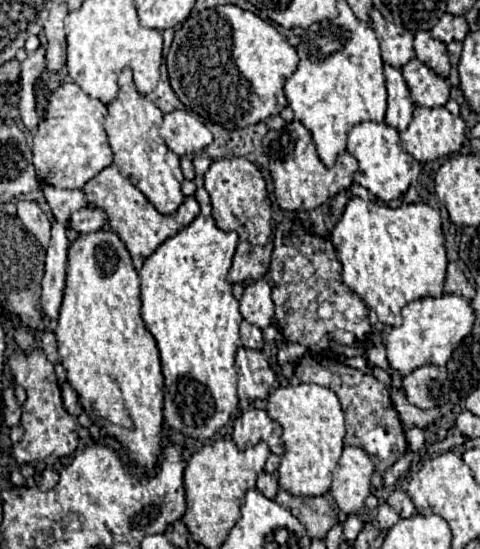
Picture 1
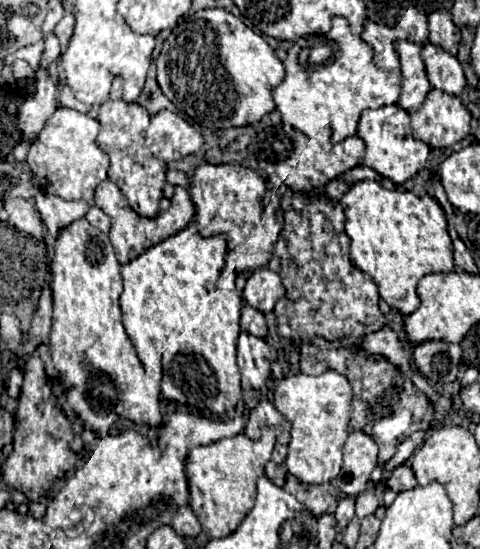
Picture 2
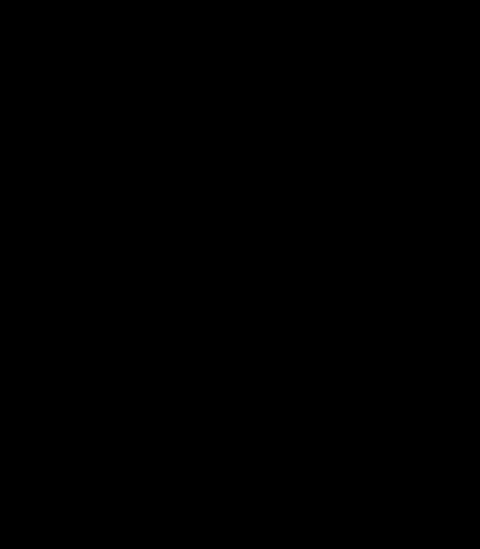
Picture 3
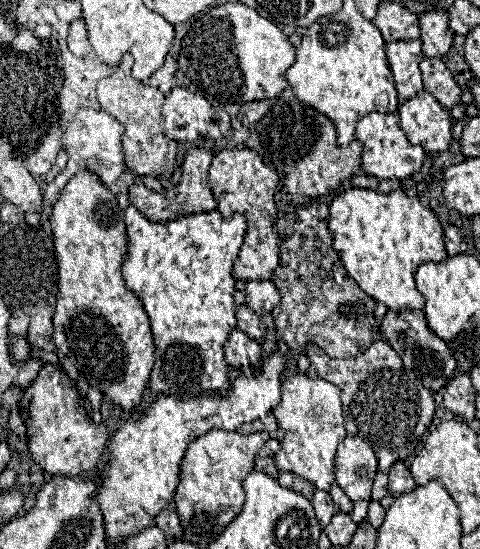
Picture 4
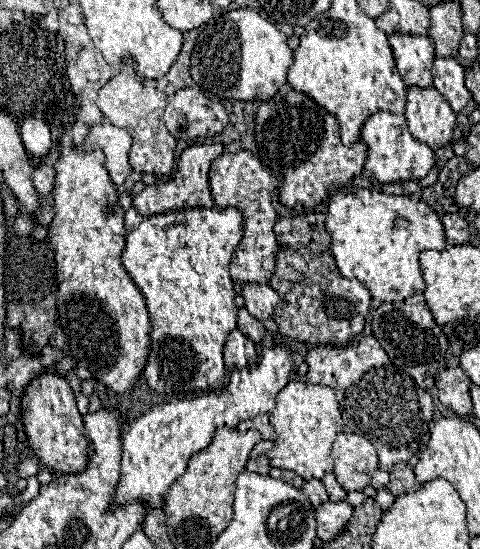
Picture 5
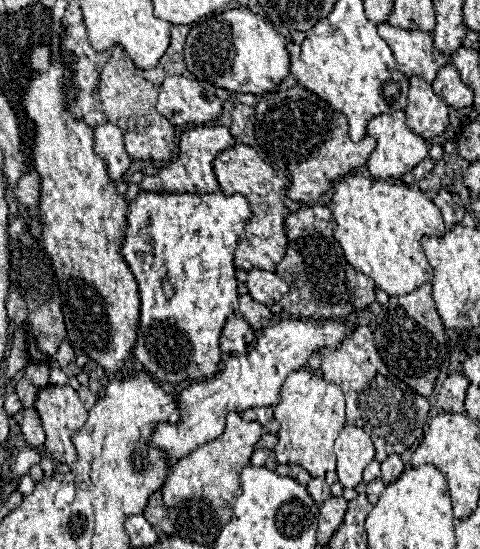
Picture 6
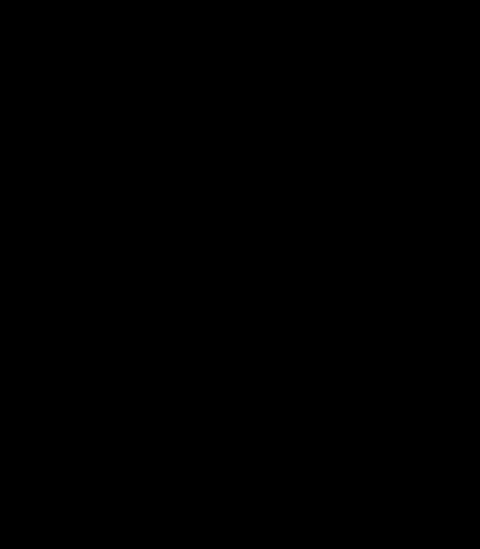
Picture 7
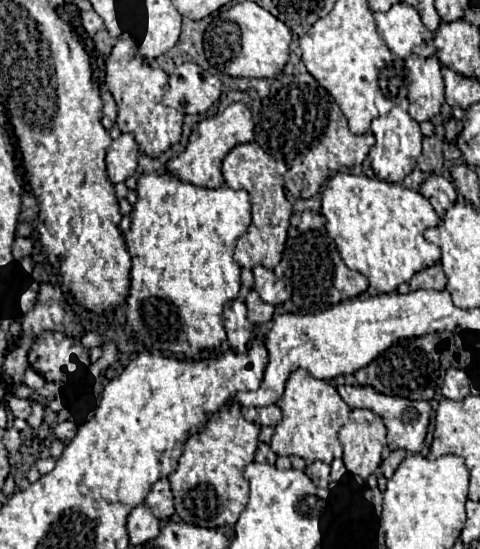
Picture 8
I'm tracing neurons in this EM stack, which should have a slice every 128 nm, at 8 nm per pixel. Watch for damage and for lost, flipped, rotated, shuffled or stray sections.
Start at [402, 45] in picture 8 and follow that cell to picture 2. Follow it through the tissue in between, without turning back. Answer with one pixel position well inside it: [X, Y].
[415, 87]

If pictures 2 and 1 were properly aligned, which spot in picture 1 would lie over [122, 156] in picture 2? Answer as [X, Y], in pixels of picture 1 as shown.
[135, 144]

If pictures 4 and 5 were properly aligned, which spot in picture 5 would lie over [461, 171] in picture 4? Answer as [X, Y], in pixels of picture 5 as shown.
[468, 177]

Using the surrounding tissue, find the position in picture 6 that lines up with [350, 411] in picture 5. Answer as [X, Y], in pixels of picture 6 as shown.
[352, 409]

